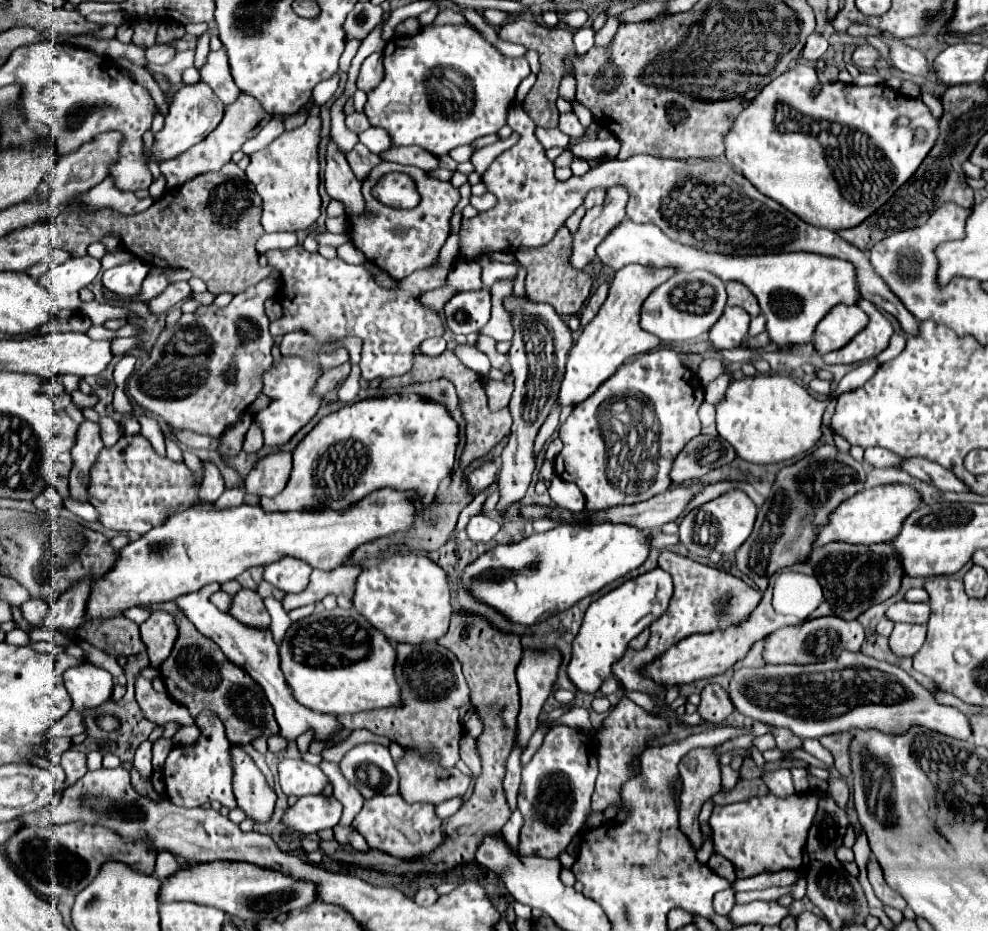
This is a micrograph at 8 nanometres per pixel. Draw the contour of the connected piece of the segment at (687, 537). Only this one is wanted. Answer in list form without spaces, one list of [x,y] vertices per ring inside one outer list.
[[[734,489],[690,511],[680,523],[678,539],[688,549],[688,553],[696,557],[708,557],[714,549],[722,555],[730,555],[748,539],[754,521],[756,521],[756,505],[742,489]]]

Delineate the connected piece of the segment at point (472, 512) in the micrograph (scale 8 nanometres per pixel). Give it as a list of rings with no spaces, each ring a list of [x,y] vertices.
[[[498,480],[495,481],[490,487],[479,492],[473,499],[473,501],[468,504],[460,513],[458,517],[458,522],[453,531],[453,535],[456,535],[461,530],[465,529],[470,519],[480,513],[483,503],[493,492],[497,490]]]

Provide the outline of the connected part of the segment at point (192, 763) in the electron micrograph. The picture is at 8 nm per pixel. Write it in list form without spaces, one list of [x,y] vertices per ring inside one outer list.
[[[202,711],[194,717],[194,723],[200,729],[196,744],[174,747],[164,763],[166,795],[172,803],[182,807],[202,807],[206,803],[220,801],[226,809],[232,809],[236,807],[236,799],[232,791],[232,767],[226,759],[230,741],[226,739],[222,721],[212,711]]]

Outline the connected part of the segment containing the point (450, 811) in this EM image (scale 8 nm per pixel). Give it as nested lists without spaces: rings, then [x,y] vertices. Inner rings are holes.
[[[452,797],[452,799],[438,805],[438,817],[446,819],[446,817],[454,815],[462,805],[464,805],[464,797]]]

